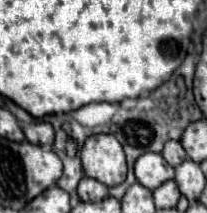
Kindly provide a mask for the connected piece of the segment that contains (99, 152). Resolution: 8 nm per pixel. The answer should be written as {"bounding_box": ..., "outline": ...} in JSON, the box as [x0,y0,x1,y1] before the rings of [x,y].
{"bounding_box":[81,135,125,187],"outline":[[[91,135],[81,149],[81,161],[83,171],[107,187],[125,181],[125,153],[113,135]]]}

